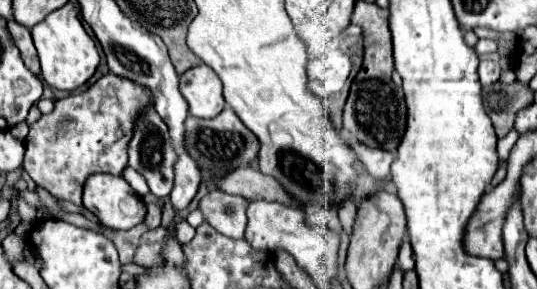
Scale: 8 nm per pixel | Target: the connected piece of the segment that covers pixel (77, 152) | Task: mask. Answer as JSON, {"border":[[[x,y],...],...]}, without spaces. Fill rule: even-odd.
{"border":[[[108,73],[108,75],[100,77],[100,79],[98,79],[98,81],[96,81],[88,91],[84,91],[84,93],[80,93],[80,95],[70,95],[70,97],[58,99],[58,101],[54,103],[54,111],[52,111],[52,113],[42,115],[36,123],[32,123],[32,125],[30,125],[30,133],[28,133],[28,137],[26,137],[24,163],[22,163],[24,171],[32,177],[32,181],[34,181],[36,185],[46,187],[46,189],[56,197],[56,199],[70,201],[70,203],[74,203],[74,205],[82,205],[82,185],[84,185],[84,181],[86,181],[86,177],[88,177],[88,175],[92,175],[92,173],[104,173],[104,171],[114,171],[114,175],[120,175],[120,173],[124,171],[124,167],[128,165],[126,147],[128,147],[128,137],[132,137],[132,109],[136,109],[136,105],[140,105],[140,97],[144,97],[144,101],[148,101],[148,105],[150,105],[150,101],[152,101],[152,99],[148,97],[148,91],[146,91],[146,89],[140,89],[140,85],[136,85],[136,83],[132,83],[132,81],[124,79],[124,77],[116,77],[114,73]]]}

